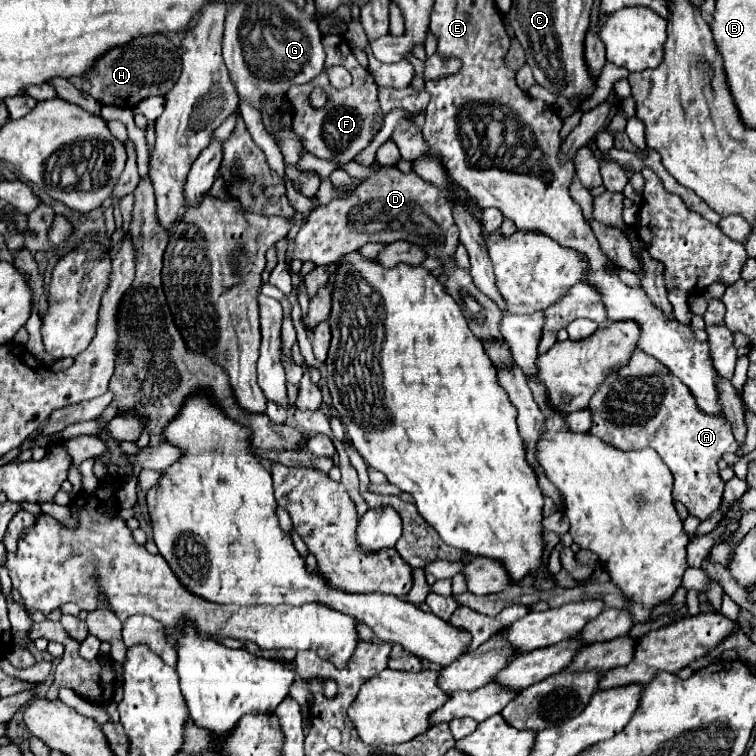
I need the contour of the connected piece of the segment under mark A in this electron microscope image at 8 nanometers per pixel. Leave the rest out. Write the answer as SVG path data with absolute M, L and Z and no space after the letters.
M636 348L628 366L612 372L596 390L590 410L594 422L590 434L620 450L654 448L660 454L674 476L672 498L682 502L690 516L706 520L720 508L726 482L720 478L718 460L722 454L738 450L732 426L726 416L702 414L692 392L654 356Z

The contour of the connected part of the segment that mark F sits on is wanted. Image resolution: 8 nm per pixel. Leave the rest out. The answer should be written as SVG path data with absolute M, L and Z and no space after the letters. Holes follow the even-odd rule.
M328 34L322 38L322 44L326 50L326 66L334 66L334 64L344 66L352 74L352 84L344 90L336 90L330 86L326 72L322 72L308 84L292 86L288 90L288 102L292 106L292 126L302 136L306 152L314 154L316 158L330 160L330 162L336 162L338 166L344 166L350 160L354 160L354 156L358 152L362 152L374 140L374 136L378 132L376 120L384 118L384 112L380 110L378 88L376 88L370 72L358 64L348 42L338 34ZM314 88L326 90L328 100L322 108L314 108L310 104L310 94Z

